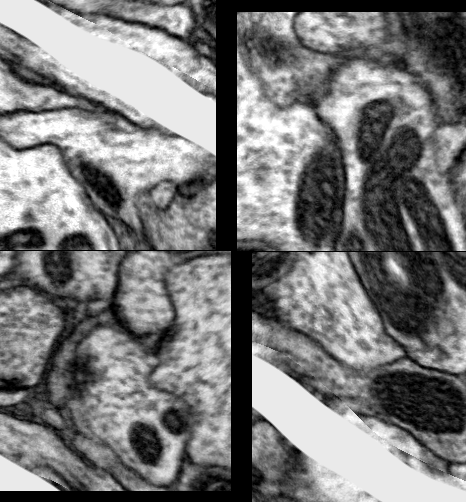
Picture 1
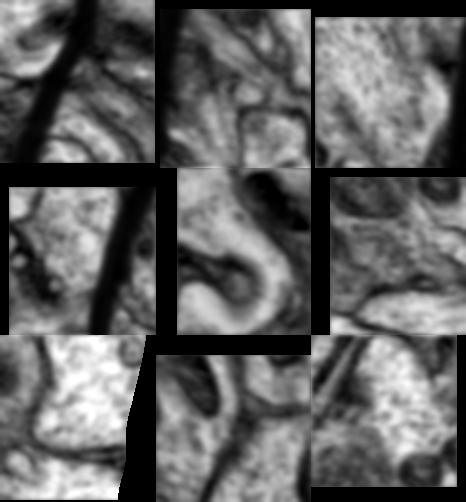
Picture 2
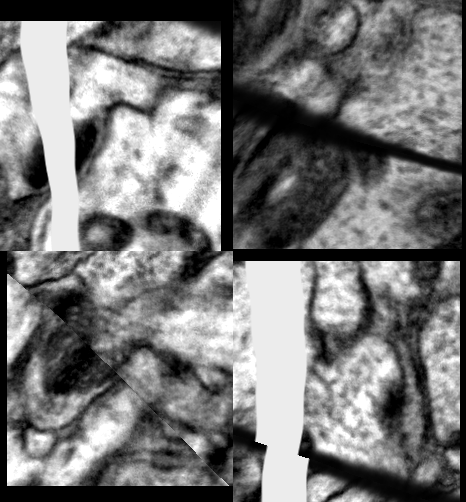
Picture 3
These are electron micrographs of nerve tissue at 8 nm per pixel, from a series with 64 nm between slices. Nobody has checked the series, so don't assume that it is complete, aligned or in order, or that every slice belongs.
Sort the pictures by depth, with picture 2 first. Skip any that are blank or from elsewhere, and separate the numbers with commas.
2, 3, 1

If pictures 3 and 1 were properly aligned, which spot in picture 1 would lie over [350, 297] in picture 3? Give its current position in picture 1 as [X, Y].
[132, 298]

